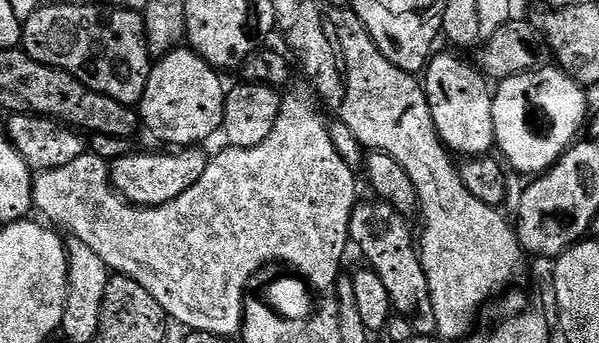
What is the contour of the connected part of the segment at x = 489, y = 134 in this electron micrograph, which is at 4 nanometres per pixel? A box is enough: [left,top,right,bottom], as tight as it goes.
[422,52,496,159]

